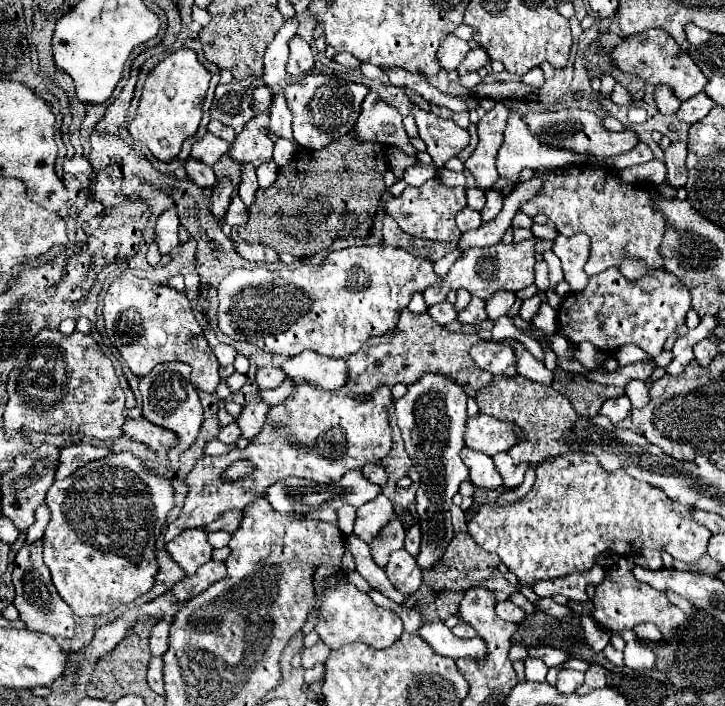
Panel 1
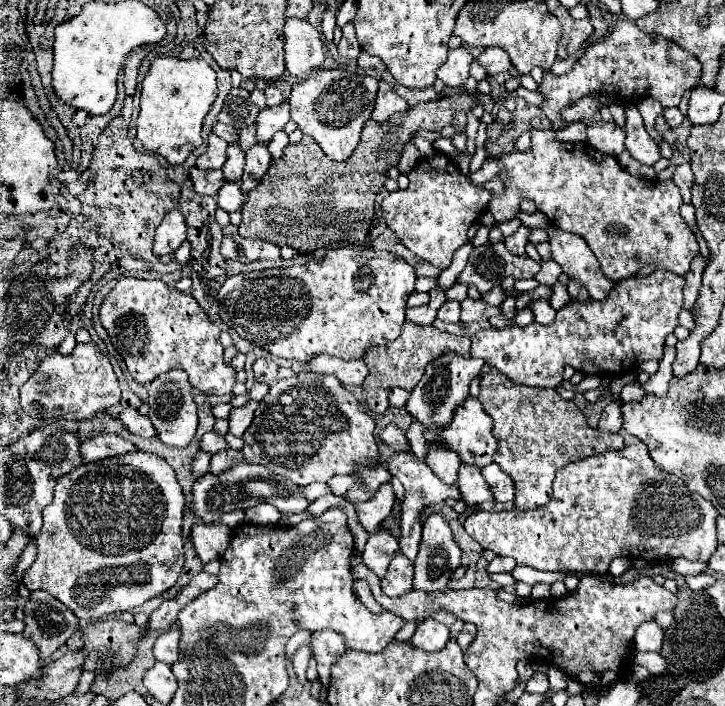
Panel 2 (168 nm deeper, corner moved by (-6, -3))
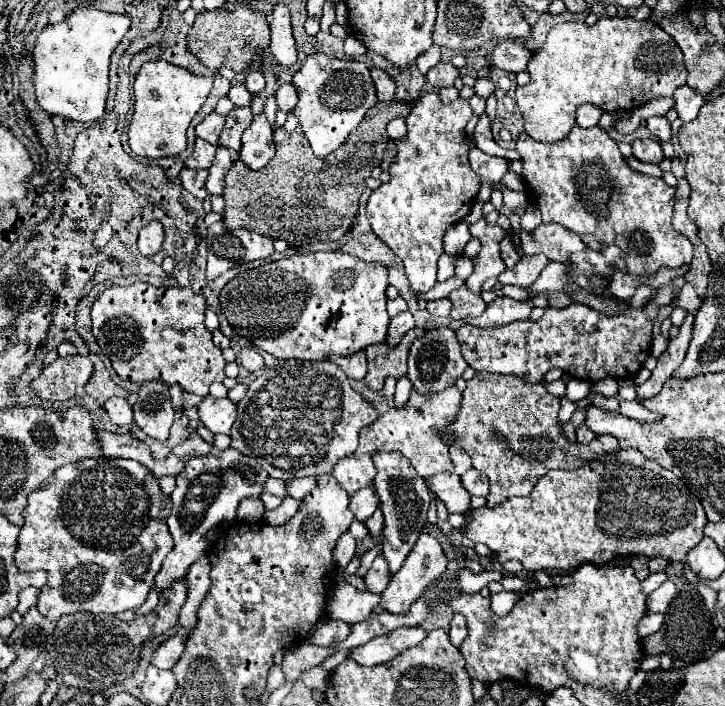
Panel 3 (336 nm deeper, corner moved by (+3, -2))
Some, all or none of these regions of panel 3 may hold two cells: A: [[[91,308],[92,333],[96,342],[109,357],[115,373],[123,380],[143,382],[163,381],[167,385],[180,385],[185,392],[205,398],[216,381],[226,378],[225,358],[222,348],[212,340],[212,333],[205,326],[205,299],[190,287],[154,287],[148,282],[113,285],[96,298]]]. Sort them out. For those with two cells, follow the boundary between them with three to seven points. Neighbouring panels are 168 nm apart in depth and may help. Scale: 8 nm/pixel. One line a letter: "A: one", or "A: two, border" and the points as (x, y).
A: one

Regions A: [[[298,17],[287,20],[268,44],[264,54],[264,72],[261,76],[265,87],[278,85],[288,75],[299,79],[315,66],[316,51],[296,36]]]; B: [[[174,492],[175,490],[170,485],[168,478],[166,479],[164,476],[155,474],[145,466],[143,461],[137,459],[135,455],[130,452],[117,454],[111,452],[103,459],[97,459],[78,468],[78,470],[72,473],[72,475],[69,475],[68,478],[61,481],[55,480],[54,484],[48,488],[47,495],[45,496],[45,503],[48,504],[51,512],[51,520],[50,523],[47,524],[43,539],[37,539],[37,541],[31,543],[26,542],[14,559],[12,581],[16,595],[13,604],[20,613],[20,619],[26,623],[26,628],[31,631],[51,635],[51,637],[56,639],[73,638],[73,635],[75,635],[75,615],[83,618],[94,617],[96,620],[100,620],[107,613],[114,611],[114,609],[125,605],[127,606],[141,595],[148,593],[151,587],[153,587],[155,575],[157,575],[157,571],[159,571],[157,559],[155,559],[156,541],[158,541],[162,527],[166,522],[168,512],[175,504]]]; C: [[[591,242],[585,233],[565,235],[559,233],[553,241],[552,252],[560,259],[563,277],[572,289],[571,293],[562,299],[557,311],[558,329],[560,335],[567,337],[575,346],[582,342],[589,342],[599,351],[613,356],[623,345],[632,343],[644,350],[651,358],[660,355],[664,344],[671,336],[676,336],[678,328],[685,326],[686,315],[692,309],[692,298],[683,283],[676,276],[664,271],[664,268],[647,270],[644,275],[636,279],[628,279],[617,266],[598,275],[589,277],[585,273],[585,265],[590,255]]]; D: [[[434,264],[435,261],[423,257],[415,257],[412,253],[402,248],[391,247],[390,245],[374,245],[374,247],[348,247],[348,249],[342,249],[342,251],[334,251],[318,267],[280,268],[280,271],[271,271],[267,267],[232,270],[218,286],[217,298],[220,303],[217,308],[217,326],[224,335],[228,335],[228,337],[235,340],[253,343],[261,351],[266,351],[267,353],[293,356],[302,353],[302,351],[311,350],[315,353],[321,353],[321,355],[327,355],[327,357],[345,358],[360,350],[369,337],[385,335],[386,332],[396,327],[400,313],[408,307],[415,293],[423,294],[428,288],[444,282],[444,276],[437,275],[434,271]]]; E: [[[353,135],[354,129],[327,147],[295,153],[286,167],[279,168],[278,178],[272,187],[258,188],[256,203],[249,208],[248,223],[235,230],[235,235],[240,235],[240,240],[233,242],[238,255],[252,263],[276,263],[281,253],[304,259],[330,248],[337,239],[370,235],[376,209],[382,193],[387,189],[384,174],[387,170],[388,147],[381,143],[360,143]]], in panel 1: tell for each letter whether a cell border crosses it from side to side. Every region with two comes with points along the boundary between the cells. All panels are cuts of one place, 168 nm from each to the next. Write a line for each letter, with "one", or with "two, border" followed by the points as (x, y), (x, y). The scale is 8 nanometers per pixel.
A: two, border (295, 36), (288, 42), (288, 58), (285, 64), (287, 74)
B: two, border (43, 539), (43, 562), (49, 570), (51, 581), (57, 593), (74, 615)
C: two, border (589, 277), (587, 285), (582, 290), (572, 292)
D: one
E: two, border (239, 240), (246, 243), (264, 244), (278, 254)

